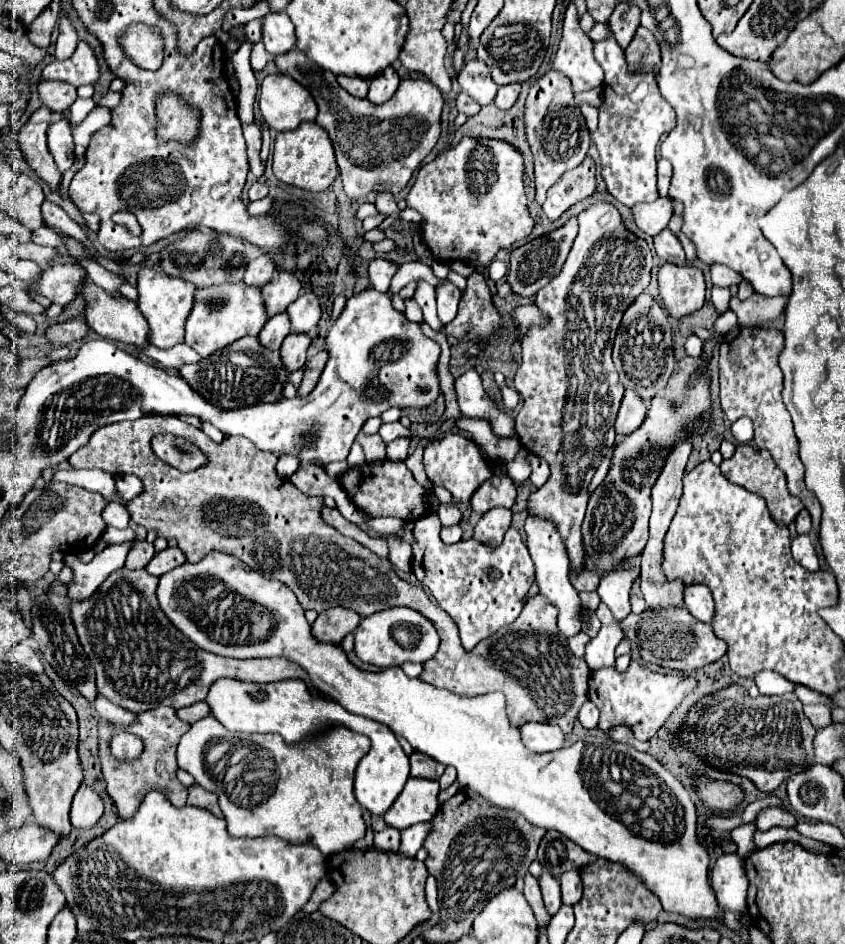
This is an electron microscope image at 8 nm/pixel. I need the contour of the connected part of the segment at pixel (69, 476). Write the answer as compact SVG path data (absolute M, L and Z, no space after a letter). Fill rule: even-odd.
M57 469L55 475L53 475L54 482L66 482L75 483L79 487L85 487L89 491L97 491L101 493L107 501L119 501L119 503L127 503L125 499L119 499L115 495L115 485L113 485L113 475L105 473L105 471L99 471L99 469L67 469L67 471L61 471Z

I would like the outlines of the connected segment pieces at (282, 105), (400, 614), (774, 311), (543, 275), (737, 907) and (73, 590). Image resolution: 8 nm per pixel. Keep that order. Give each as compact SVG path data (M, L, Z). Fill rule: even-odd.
M283 73L267 75L263 79L259 109L265 123L277 133L293 131L301 123L313 121L317 115L317 105L311 93Z
M389 607L361 619L355 629L355 653L361 661L377 667L401 667L403 663L425 663L439 651L439 635L435 625L415 609Z
M751 295L747 301L739 301L737 297L732 297L729 308L737 313L739 325L747 329L757 329L761 325L775 321L785 311L787 299L789 297L765 299L763 295Z
M569 217L569 221L563 227L513 249L511 251L511 261L509 261L509 273L507 273L507 281L511 283L513 293L517 293L521 297L533 297L555 275L559 275L559 271L561 271L561 267L563 267L563 263L565 263L565 259L571 251L575 235L577 235L577 219Z
M723 853L715 861L715 871L711 875L711 887L719 907L729 911L745 911L748 886L743 859L737 853Z
M125 541L119 545L107 545L103 551L95 553L91 563L81 563L75 555L65 555L63 563L73 569L73 581L69 585L71 599L89 597L113 571L125 565L125 557L131 549L133 541Z

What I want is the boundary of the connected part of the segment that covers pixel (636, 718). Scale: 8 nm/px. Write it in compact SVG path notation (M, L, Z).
M631 661L625 673L617 673L613 667L603 667L593 671L589 677L589 699L601 711L599 729L607 731L613 725L625 723L633 727L635 737L641 741L651 739L669 719L673 709L677 709L693 689L697 689L697 679L693 675L683 677L673 673L657 673L639 665L637 661Z

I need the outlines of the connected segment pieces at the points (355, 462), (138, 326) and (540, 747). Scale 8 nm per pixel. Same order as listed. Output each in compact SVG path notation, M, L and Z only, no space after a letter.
M355 443L355 445L351 447L351 455L347 457L347 463L349 463L351 467L361 467L361 465L367 463L365 457L363 457L363 451L361 451L361 447L359 447L359 443Z
M89 279L83 287L83 293L85 293L85 299L87 299L87 323L89 327L101 335L103 339L111 339L111 341L117 341L117 343L125 343L125 345L131 345L135 349L143 349L143 347L149 347L149 325L145 323L145 317L141 315L137 303L133 301L127 301L125 297L113 297L109 295L107 291L103 291L101 287L93 285Z
M525 723L519 727L523 745L535 753L547 753L563 747L563 733L549 723Z

